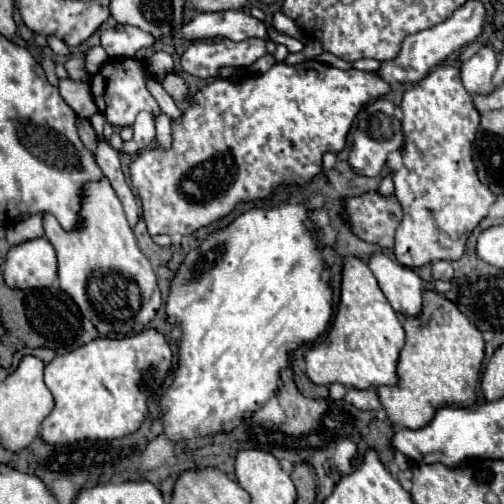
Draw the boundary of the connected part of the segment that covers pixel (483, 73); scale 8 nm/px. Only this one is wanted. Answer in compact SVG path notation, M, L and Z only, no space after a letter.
M490 47L480 49L472 59L462 63L462 81L470 95L490 95L494 91L494 71L498 67L496 53Z

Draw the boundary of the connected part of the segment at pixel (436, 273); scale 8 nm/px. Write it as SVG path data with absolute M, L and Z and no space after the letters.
M434 261L432 263L432 277L434 279L450 281L452 279L452 273L454 273L454 269L452 269L450 261Z

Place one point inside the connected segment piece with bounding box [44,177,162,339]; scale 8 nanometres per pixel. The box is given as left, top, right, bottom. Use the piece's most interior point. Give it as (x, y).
(120, 305)

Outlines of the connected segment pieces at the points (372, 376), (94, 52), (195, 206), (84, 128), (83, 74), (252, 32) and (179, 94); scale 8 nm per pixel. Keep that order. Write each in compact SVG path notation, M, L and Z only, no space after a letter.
M358 257L344 259L342 297L336 319L324 341L306 351L306 373L316 385L342 383L354 389L378 389L398 383L398 357L404 347L404 327L390 307L370 267Z
M92 47L86 53L86 67L88 67L88 71L94 75L96 71L100 71L100 67L102 67L102 63L106 63L106 59L108 59L108 55L106 55L106 51L102 47Z
M306 61L300 65L286 65L286 63L276 63L272 69L268 69L266 73L260 75L250 75L250 77L242 77L236 81L230 79L214 79L212 83L204 85L200 91L196 91L196 95L192 95L188 109L182 113L182 119L178 119L178 123L172 123L172 145L170 149L160 149L160 147L148 147L142 149L140 153L136 153L130 161L130 183L136 187L138 197L142 199L142 217L146 221L148 233L150 235L190 235L194 231L198 231L200 227L206 227L222 217L226 217L238 203L246 203L246 201L263 202L269 200L274 190L279 186L288 184L306 185L316 173L322 171L322 155L326 151L338 153L346 147L346 137L348 131L358 115L358 111L368 103L374 101L378 97L384 97L390 91L390 85L386 81L382 81L380 77L376 77L374 73L364 73L364 71L356 71L356 69L336 69L336 67L328 67L320 61Z
M78 119L78 131L80 131L80 137L82 137L84 145L86 145L90 151L96 151L96 133L94 133L90 121Z
M72 57L72 59L66 61L66 69L68 69L68 75L70 75L74 81L90 81L90 77L92 77L92 75L86 71L84 61L82 61L82 59L76 59L76 57Z
M244 11L198 13L194 19L184 23L178 31L174 31L172 37L184 41L204 41L216 37L230 39L230 41L244 41L250 37L260 37L266 39L266 51L270 55L276 51L276 45L266 37L264 23Z
M170 73L170 75L166 75L164 77L164 81L162 81L162 85L164 85L164 89L174 97L174 99L184 99L186 97L186 93L188 93L188 87L186 87L186 83L184 83L184 79L180 77L180 75L176 75L176 73Z

